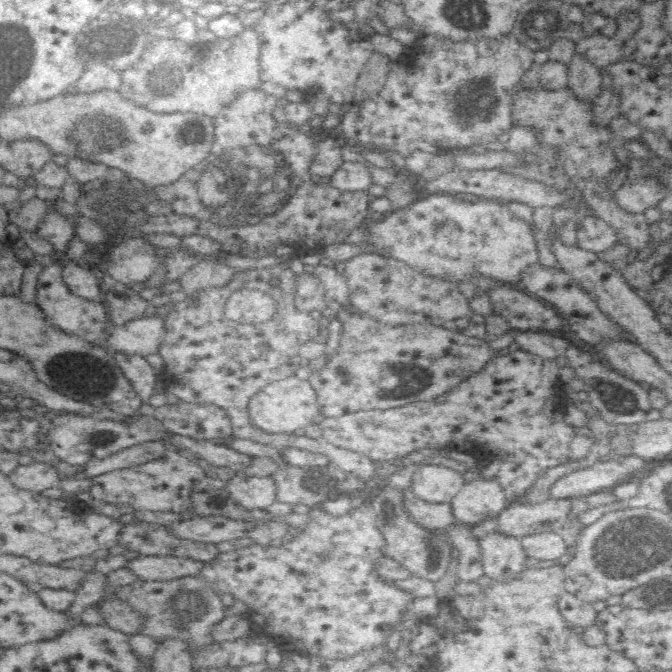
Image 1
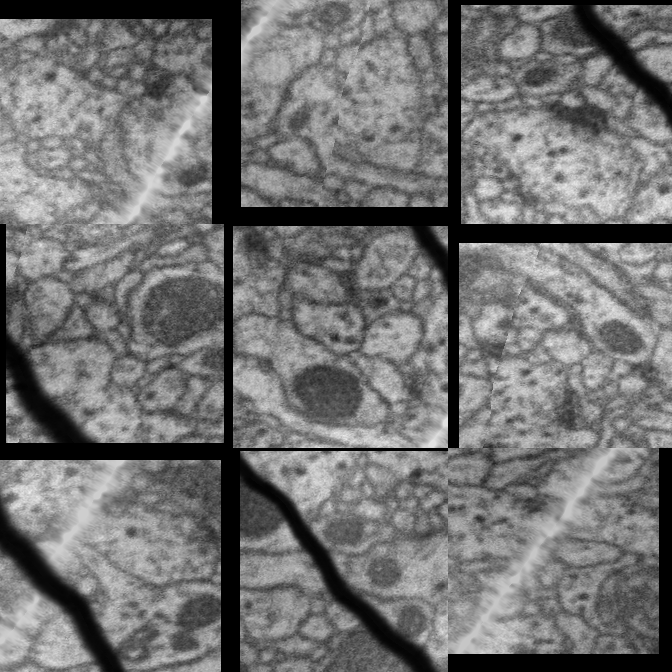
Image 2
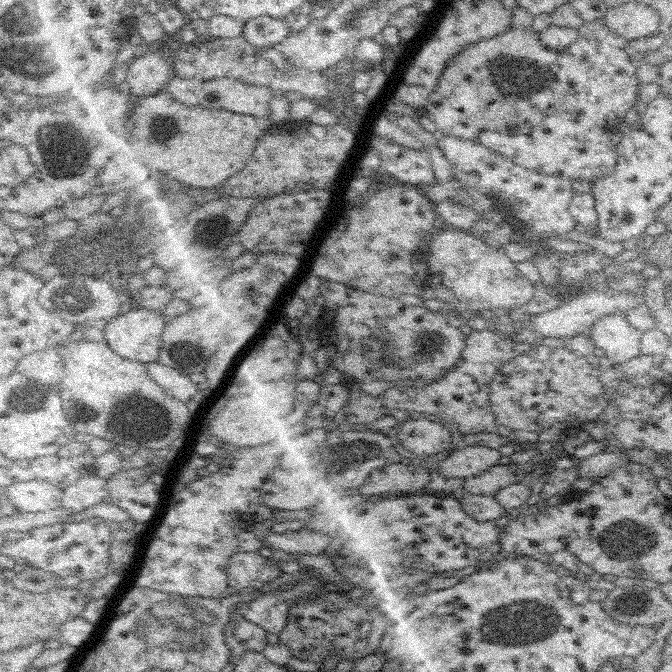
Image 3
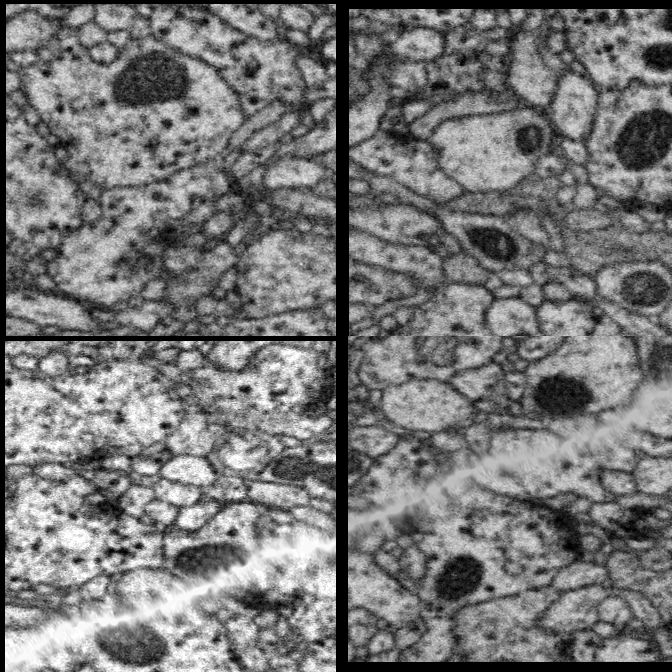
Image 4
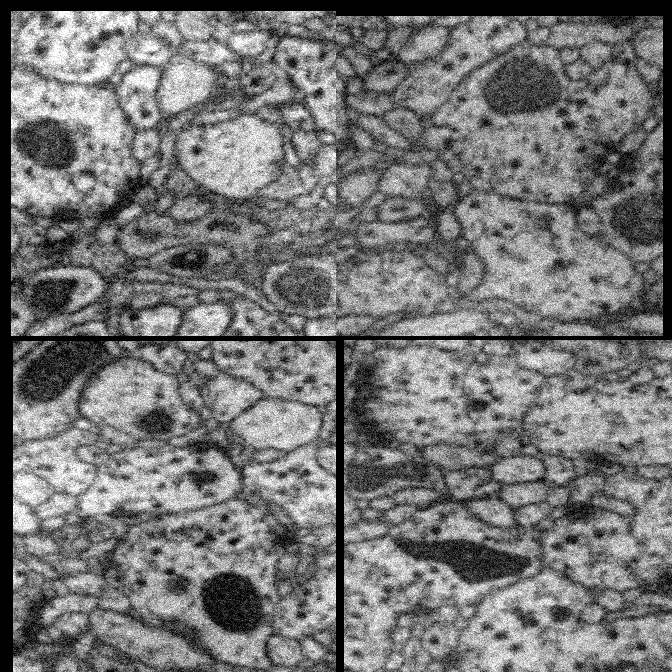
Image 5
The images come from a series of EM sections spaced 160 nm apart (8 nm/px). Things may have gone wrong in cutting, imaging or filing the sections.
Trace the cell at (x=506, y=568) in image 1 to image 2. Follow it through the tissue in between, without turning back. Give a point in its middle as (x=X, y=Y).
(x=50, y=302)

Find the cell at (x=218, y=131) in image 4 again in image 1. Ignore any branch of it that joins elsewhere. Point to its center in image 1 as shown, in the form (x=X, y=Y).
(x=586, y=152)

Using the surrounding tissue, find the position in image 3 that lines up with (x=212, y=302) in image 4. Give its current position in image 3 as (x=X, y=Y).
(x=453, y=286)

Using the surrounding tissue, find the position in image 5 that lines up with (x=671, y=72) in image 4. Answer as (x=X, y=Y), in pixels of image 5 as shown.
(x=32, y=77)

